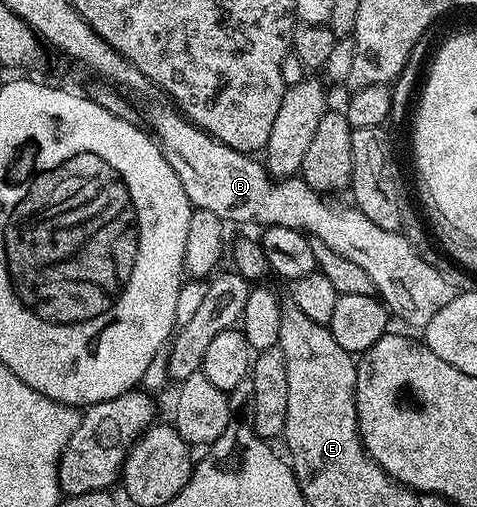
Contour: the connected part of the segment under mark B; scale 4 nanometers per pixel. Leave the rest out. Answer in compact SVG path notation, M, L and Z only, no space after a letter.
M166 107L149 109L147 120L163 157L169 166L173 166L173 174L181 178L181 186L185 186L192 209L209 210L209 214L217 214L217 218L224 222L231 223L232 220L235 224L280 224L325 242L329 250L337 250L341 258L349 258L349 262L361 266L361 270L373 278L375 292L383 303L407 324L426 326L438 308L451 301L451 284L439 280L436 266L416 256L414 249L408 246L403 248L407 260L399 260L399 232L373 226L373 222L354 206L334 208L326 204L323 201L326 199L314 192L302 178L272 179L266 167L258 159L255 161L254 155L225 146L172 107Z

